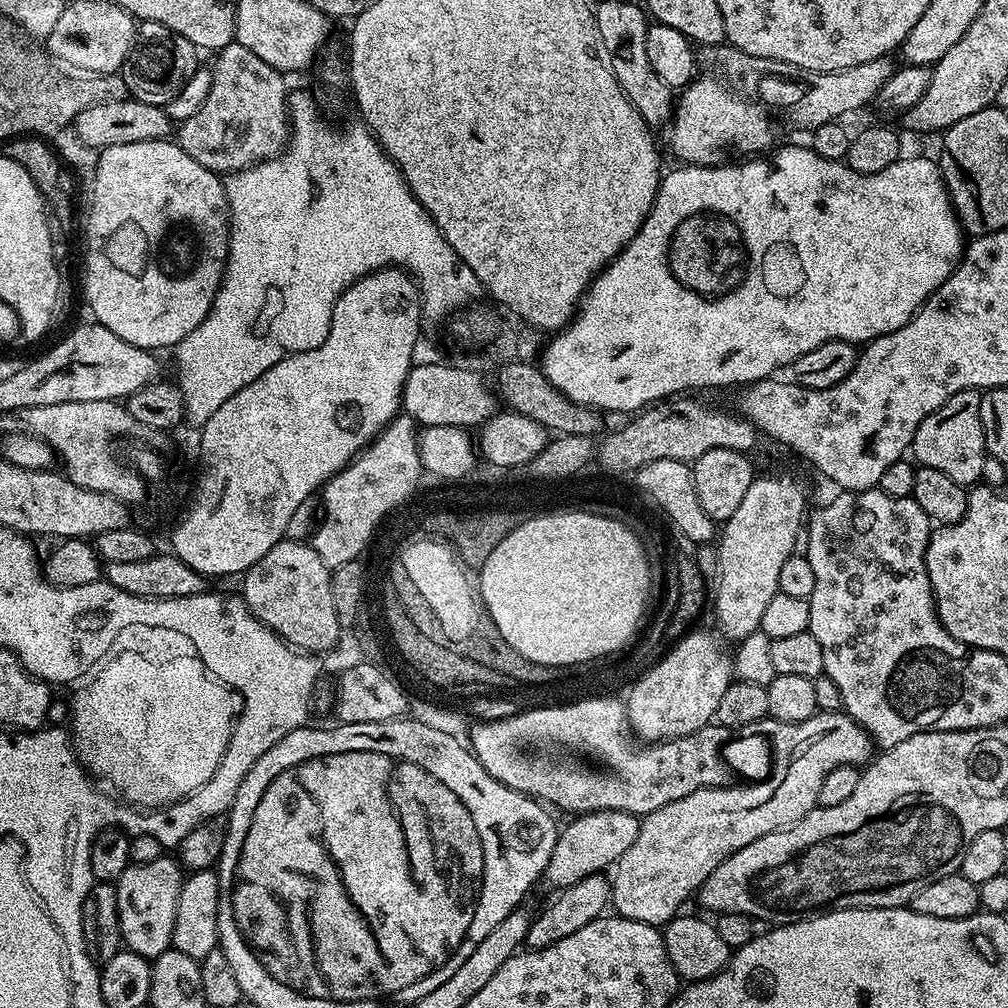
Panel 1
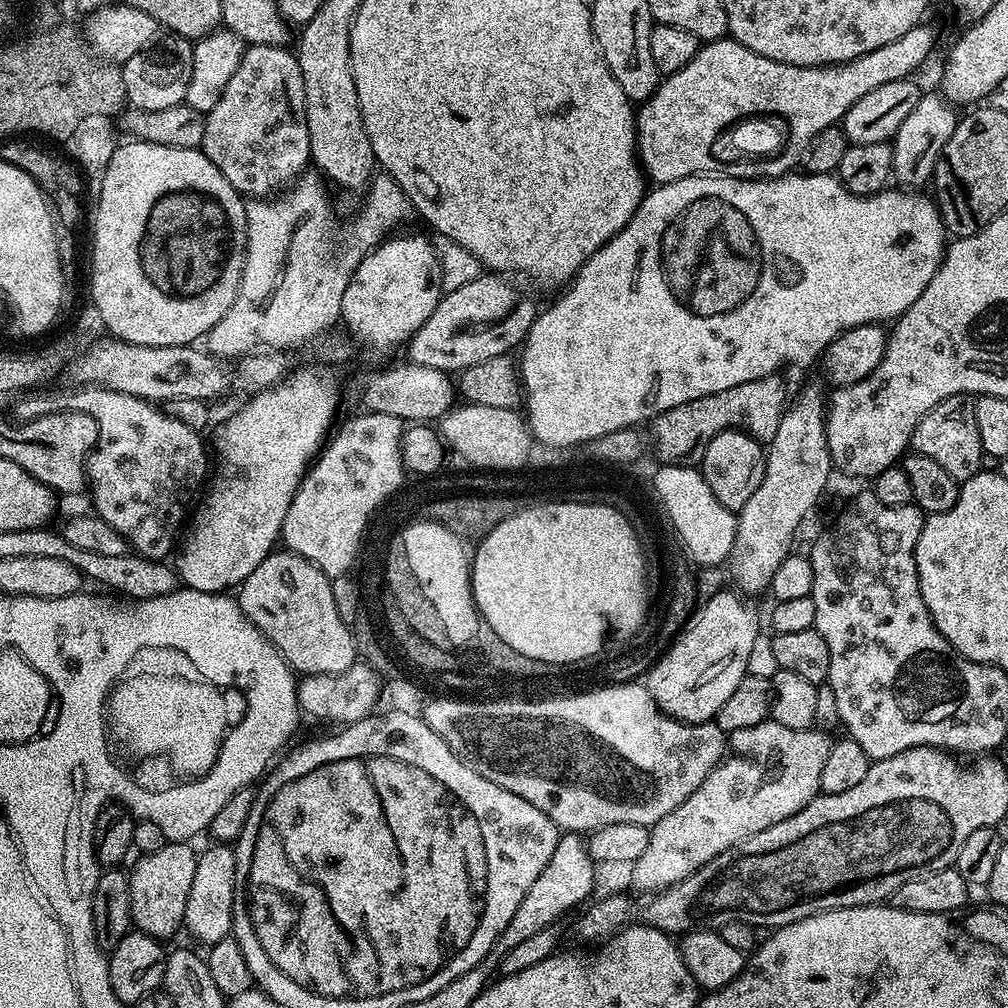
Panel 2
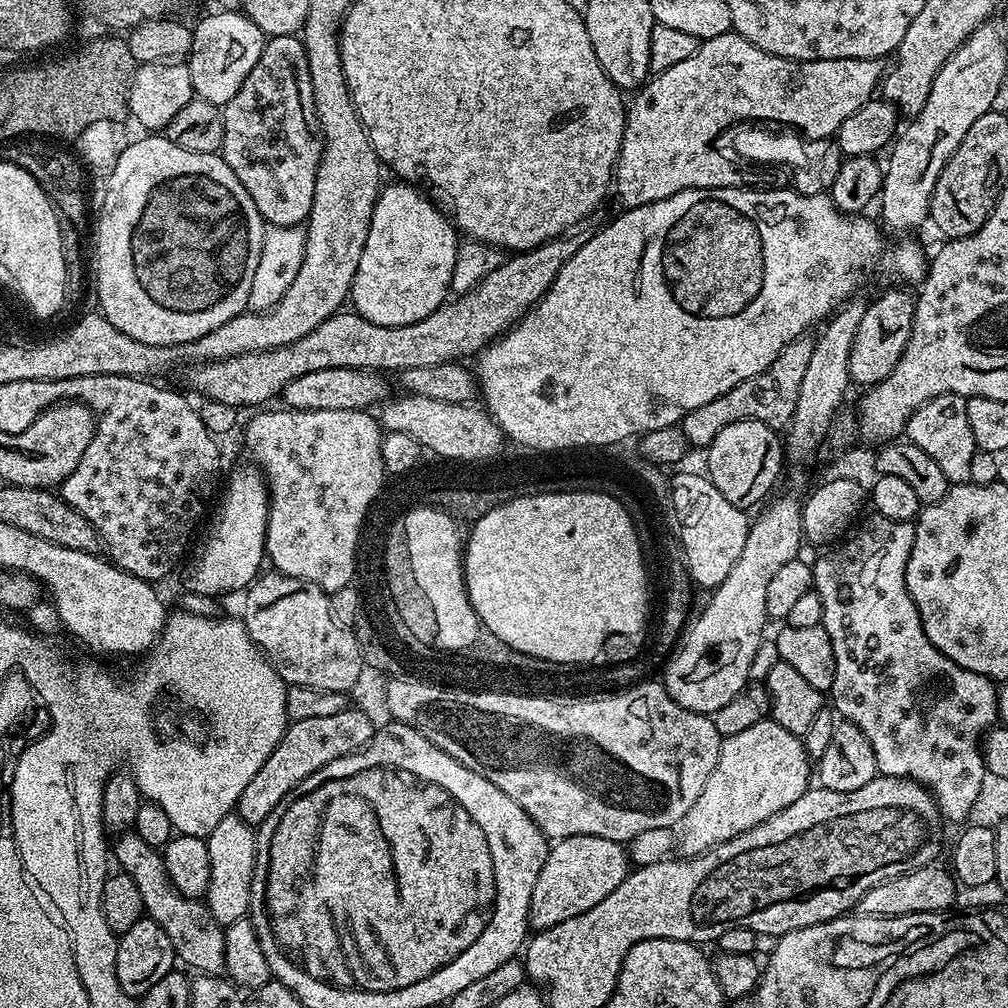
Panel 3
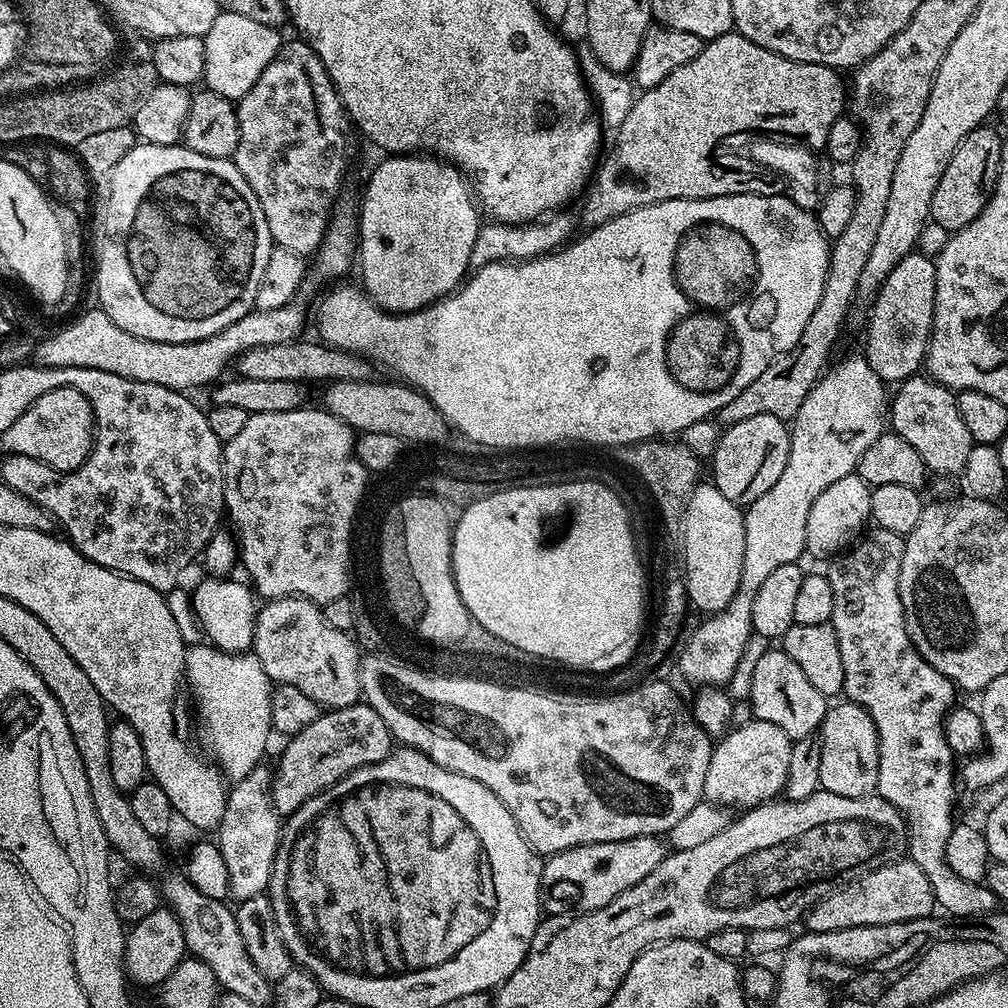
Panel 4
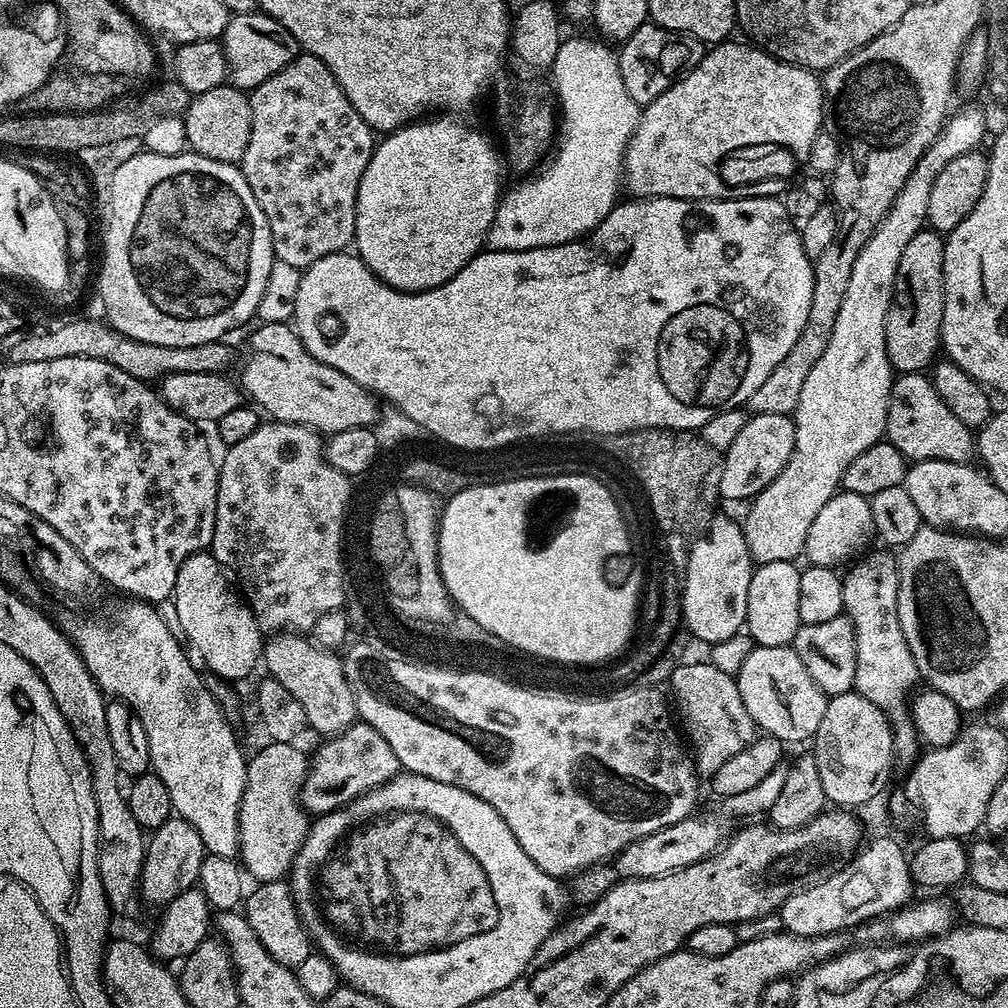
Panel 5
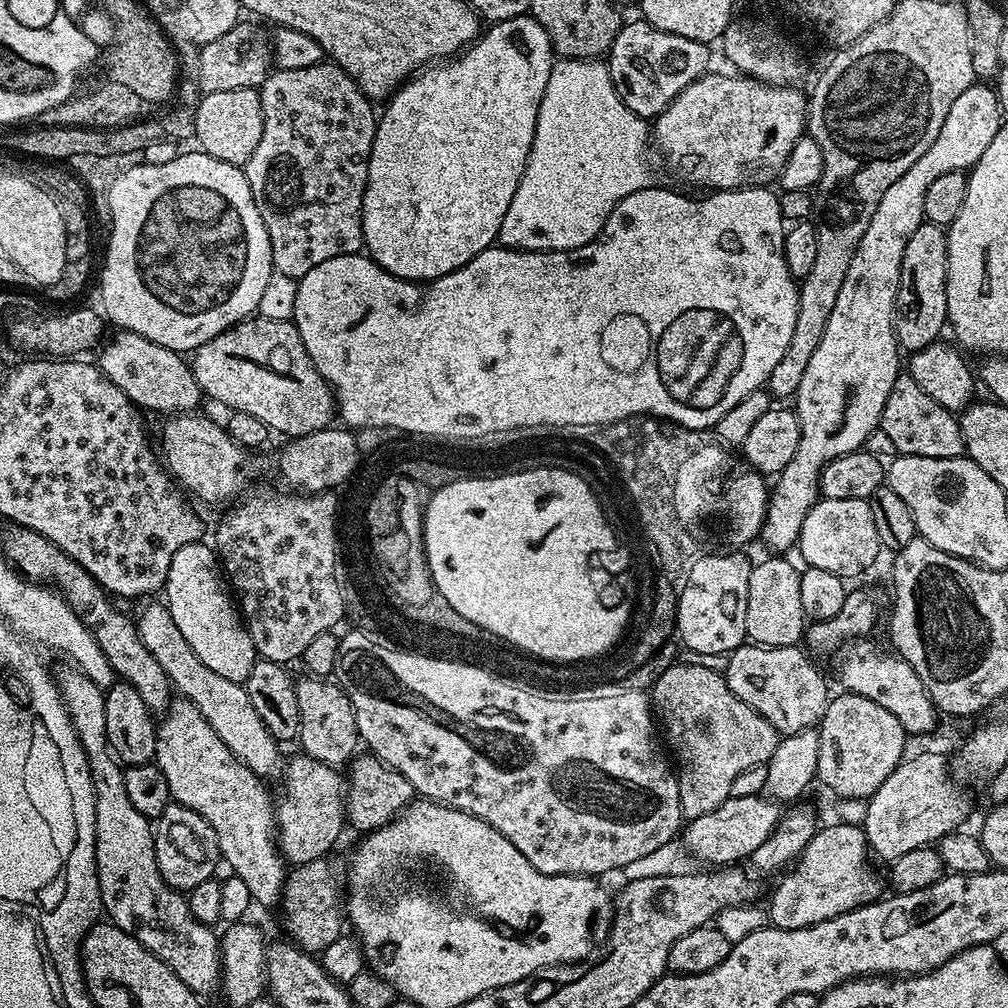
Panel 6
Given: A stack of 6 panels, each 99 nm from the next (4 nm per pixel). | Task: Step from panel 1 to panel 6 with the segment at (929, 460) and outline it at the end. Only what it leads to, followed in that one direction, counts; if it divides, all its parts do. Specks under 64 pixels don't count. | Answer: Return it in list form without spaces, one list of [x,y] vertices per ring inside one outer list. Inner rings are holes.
[[[901,374],[890,390],[890,398],[886,398],[886,406],[880,415],[879,431],[897,449],[899,455],[921,455],[925,458],[954,459],[963,457],[964,439],[960,429],[959,419],[948,412],[914,378]]]

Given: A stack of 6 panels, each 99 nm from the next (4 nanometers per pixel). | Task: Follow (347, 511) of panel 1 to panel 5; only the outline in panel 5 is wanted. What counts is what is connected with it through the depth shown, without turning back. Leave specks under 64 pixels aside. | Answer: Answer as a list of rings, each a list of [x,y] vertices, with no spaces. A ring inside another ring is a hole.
[[[261,422],[258,430],[242,442],[227,445],[228,452],[219,461],[220,481],[218,482],[218,506],[214,518],[214,538],[210,545],[210,551],[214,559],[225,569],[236,571],[235,579],[238,581],[239,591],[242,593],[247,605],[256,616],[256,621],[261,633],[279,634],[282,632],[307,633],[322,618],[322,614],[330,614],[330,610],[345,607],[345,591],[340,583],[340,561],[337,556],[337,540],[340,537],[340,517],[344,510],[345,496],[348,494],[347,484],[340,473],[333,472],[335,466],[328,461],[326,444],[321,433],[313,428],[307,428],[301,424],[281,424],[279,422]]]

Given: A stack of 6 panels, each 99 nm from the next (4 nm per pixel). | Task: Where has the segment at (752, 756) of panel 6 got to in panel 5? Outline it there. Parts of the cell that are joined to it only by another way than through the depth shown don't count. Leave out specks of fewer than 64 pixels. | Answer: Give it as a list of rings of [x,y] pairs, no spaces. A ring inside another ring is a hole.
[[[704,660],[692,664],[683,662],[670,676],[668,686],[672,688],[672,700],[678,706],[683,731],[690,738],[693,761],[701,777],[710,778],[718,767],[755,739],[758,729],[742,703],[733,675]]]

